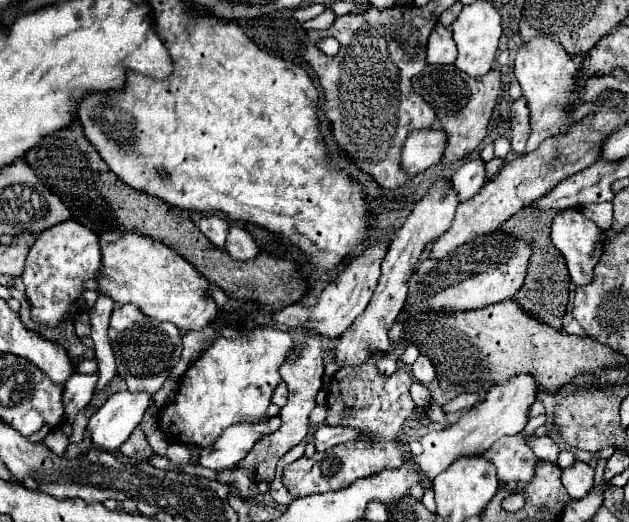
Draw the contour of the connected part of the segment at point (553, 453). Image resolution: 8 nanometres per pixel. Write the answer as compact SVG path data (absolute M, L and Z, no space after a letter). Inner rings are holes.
M547 436L531 438L529 446L531 446L538 459L557 464L557 458L559 458L561 450L551 438Z

